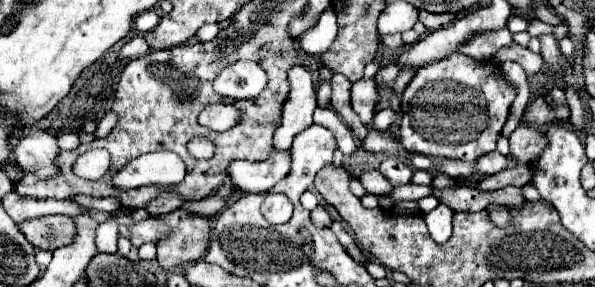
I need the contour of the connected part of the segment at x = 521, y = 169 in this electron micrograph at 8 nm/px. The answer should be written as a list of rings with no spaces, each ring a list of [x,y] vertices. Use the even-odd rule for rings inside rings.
[[[517,163],[515,167],[503,169],[501,173],[493,175],[493,177],[485,177],[481,183],[477,183],[477,189],[481,191],[493,191],[493,189],[503,189],[507,185],[515,185],[515,187],[523,187],[529,181],[529,165]]]

